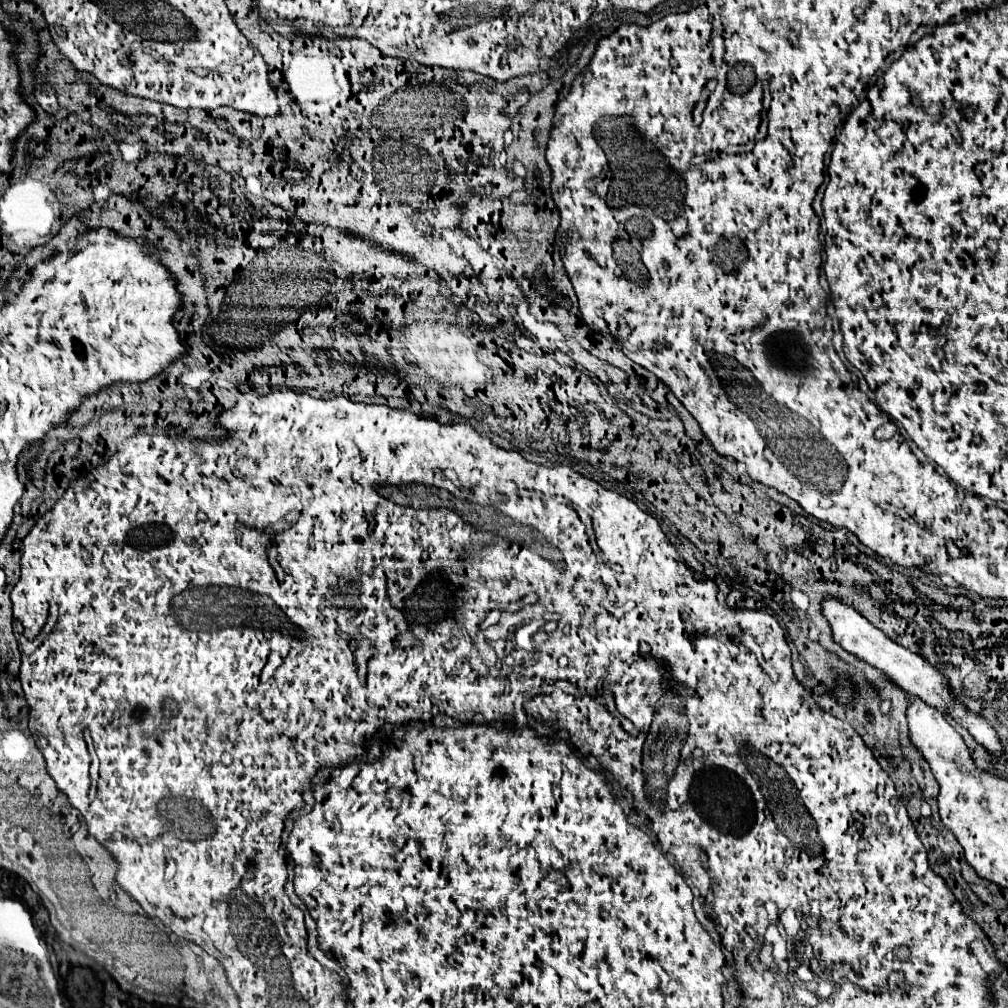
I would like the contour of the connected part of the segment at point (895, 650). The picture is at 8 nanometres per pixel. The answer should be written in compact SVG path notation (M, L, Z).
M825 595L823 601L821 601L821 611L823 611L823 617L827 619L831 631L833 631L833 639L837 645L841 645L847 653L855 655L857 659L865 661L867 665L871 665L873 669L877 669L879 673L885 675L887 681L891 681L893 685L897 685L899 689L903 689L907 695L911 697L919 697L923 699L925 703L931 703L933 707L939 707L943 713L949 713L965 727L969 729L969 733L979 741L983 743L991 753L999 751L1001 753L1001 745L999 745L999 739L997 739L997 733L995 729L991 727L991 723L987 723L981 715L973 715L969 713L963 703L959 703L957 699L953 699L949 695L949 689L947 689L947 681L943 679L943 675L939 675L937 669L933 669L923 657L919 657L917 653L911 653L907 649L903 649L901 645L897 645L895 641L891 641L883 631L879 631L877 627L873 627L861 613L857 613L853 607L845 605L841 599L835 599L831 595Z

